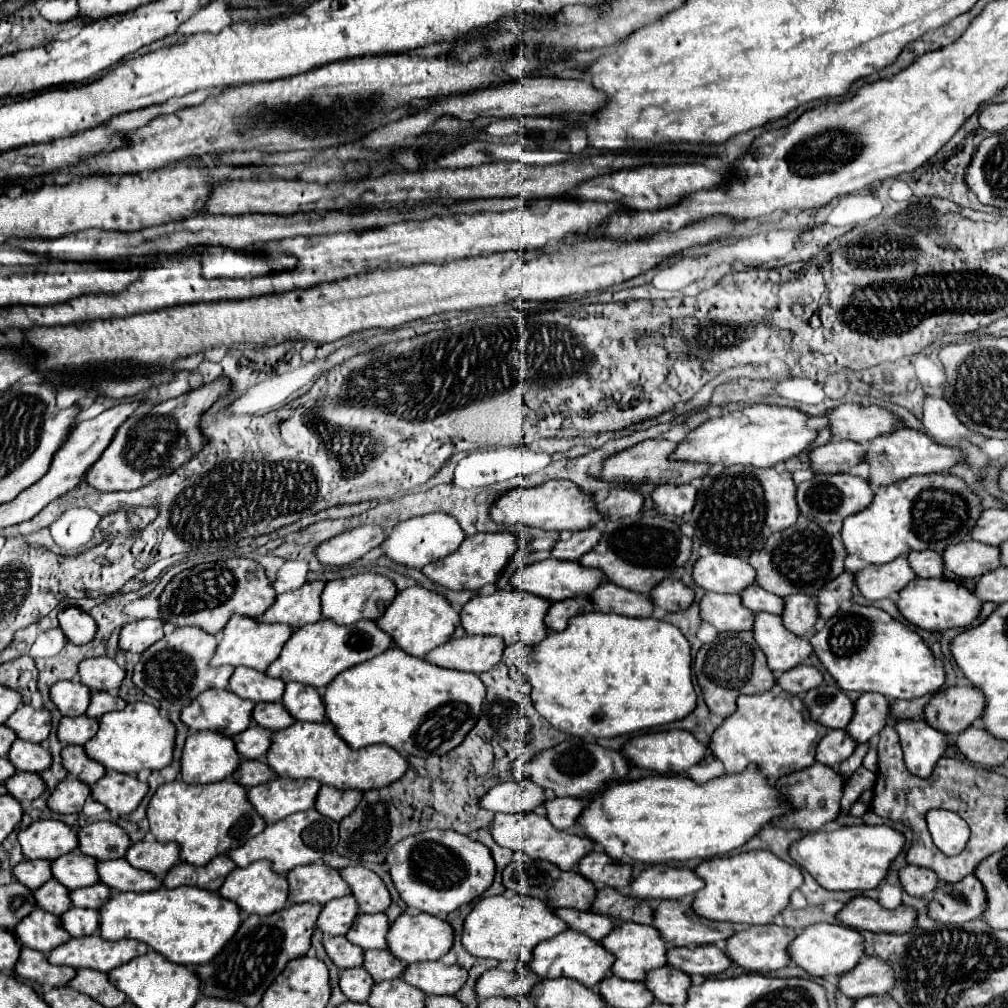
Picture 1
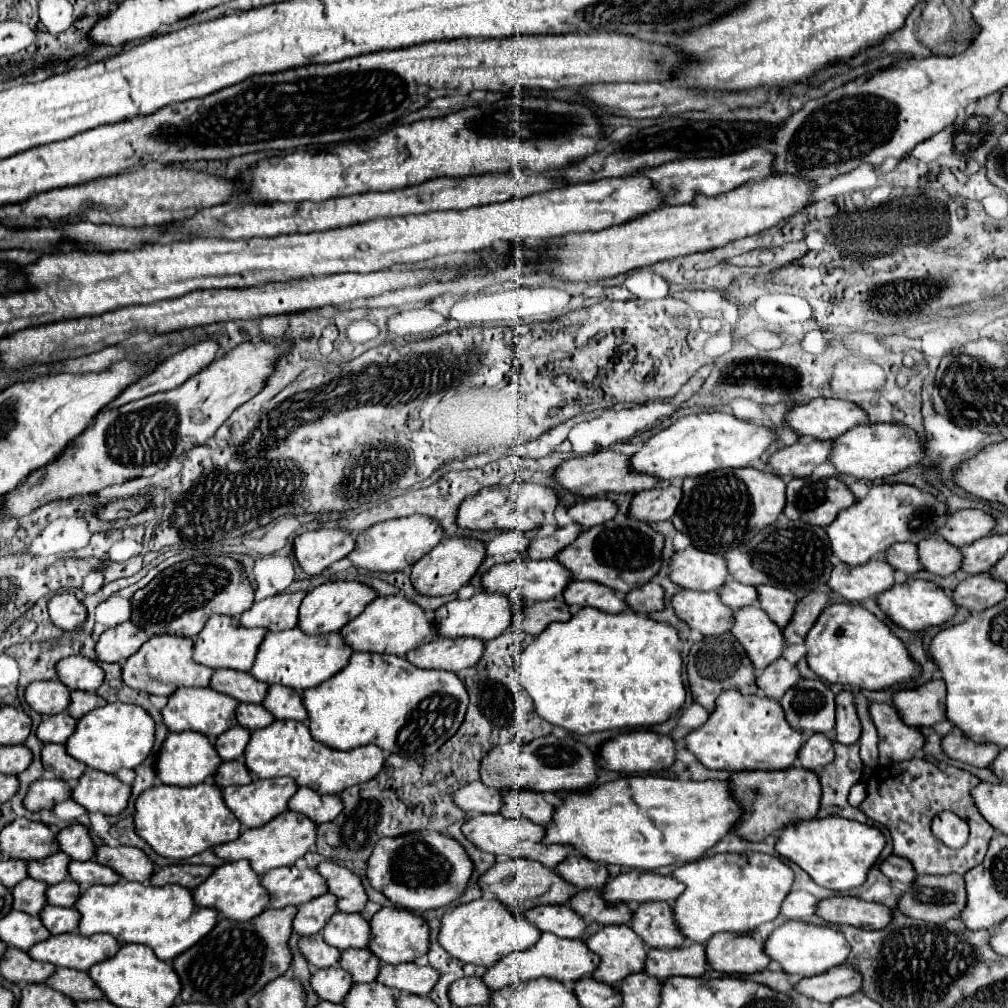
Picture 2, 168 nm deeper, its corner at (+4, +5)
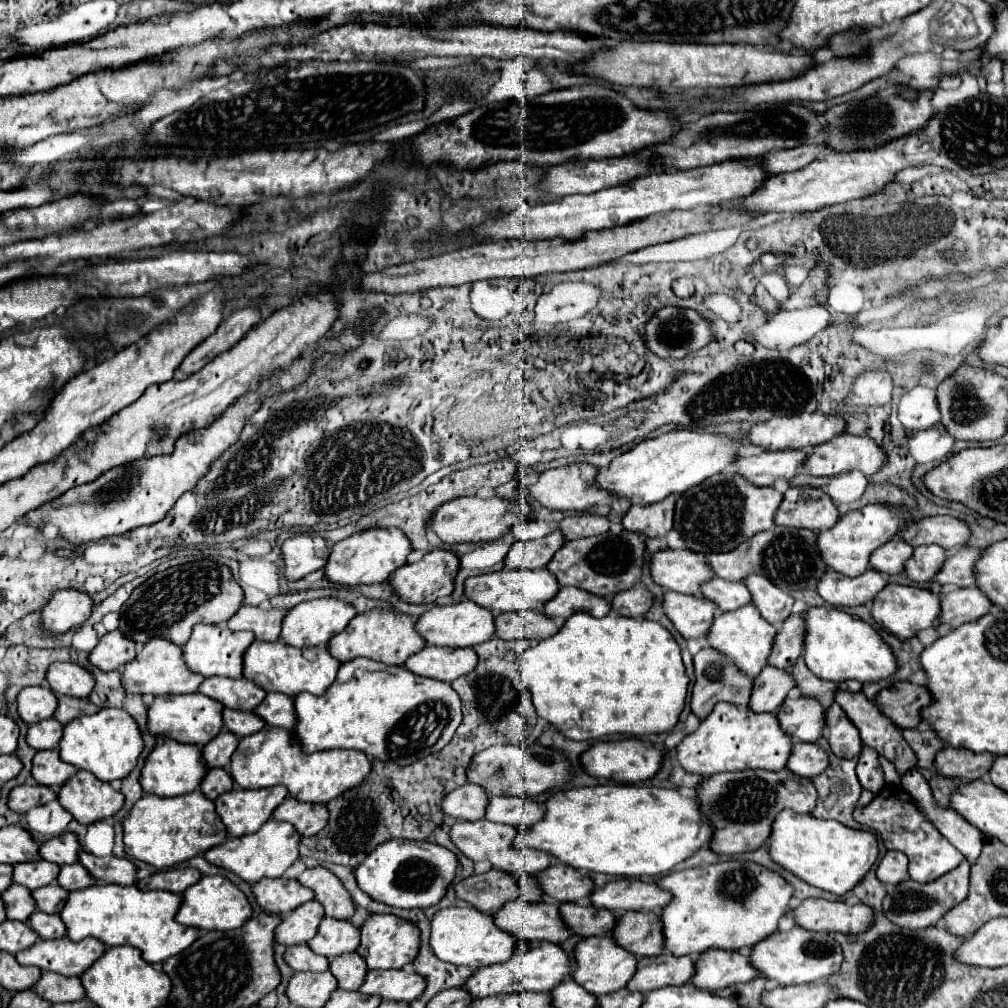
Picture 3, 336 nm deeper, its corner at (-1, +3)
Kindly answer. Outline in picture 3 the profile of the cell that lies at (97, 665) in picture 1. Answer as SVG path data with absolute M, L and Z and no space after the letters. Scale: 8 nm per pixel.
M55 662L53 666L49 666L45 680L57 696L65 694L87 700L93 690L93 676L73 662Z

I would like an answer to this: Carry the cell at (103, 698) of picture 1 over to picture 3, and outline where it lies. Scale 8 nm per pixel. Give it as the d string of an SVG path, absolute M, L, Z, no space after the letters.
M61 696L57 700L59 700L59 704L57 704L53 718L59 720L61 724L71 722L73 718L79 718L83 714L95 714L99 710L89 700L79 700L79 698L69 698L69 696Z

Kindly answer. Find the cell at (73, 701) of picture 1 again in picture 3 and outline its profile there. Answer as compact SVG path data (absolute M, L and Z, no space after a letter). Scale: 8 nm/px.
M27 686L17 696L17 712L25 724L37 724L57 708L57 696L47 686Z

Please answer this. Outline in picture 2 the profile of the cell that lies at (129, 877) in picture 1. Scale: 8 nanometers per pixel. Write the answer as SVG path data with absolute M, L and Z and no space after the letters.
M96 860L88 862L72 862L70 868L70 878L76 880L82 888L90 888L96 884L116 884L120 882L120 874L104 864L98 864Z

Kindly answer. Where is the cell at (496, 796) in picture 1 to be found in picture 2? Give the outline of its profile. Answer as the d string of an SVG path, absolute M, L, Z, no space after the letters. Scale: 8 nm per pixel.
M478 780L456 790L454 802L470 814L496 814L500 812L500 804L504 804L500 796L502 792L496 792L496 788L488 788Z

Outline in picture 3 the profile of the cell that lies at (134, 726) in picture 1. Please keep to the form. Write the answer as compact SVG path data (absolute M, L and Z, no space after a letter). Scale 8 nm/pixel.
M101 708L91 716L75 718L73 722L65 724L59 742L59 758L63 762L73 764L81 770L89 770L101 782L125 778L135 768L141 750L143 740L135 720L125 710L117 708Z

